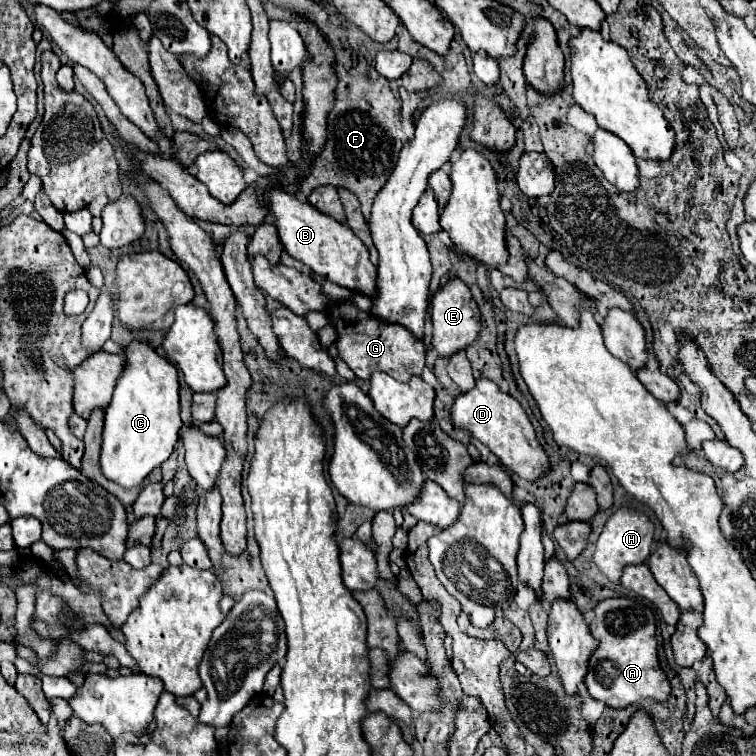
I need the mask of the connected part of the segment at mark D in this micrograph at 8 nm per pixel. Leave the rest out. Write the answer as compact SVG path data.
M486 378L476 380L476 386L464 394L458 394L450 408L452 422L456 428L470 432L478 438L490 452L502 462L504 468L516 472L524 480L536 480L544 470L548 470L548 456L536 440L534 428L522 410L522 406L510 396L498 390L498 386Z

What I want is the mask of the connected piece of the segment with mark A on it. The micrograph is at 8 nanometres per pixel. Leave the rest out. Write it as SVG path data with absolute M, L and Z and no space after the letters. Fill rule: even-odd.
M608 598L598 602L590 632L600 642L590 656L584 680L594 700L610 708L626 708L644 698L656 702L666 702L670 698L670 682L658 664L654 612L644 602L632 598Z

